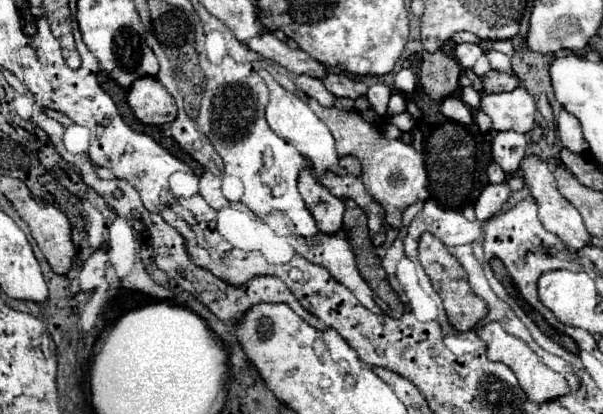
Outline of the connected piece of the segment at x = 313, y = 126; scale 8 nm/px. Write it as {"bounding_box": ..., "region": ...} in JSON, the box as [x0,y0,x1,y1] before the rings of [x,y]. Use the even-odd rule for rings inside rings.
{"bounding_box":[260,69,344,177],"region":[[[266,69],[260,71],[260,77],[266,81],[266,85],[270,89],[270,103],[266,107],[266,121],[268,121],[270,129],[278,137],[290,141],[296,147],[296,151],[312,163],[312,169],[314,169],[316,177],[322,177],[326,171],[332,171],[336,175],[344,175],[344,169],[338,165],[340,157],[334,149],[334,137],[332,137],[330,129],[312,113],[312,109],[306,105],[304,99],[300,99],[298,95],[290,93],[284,87],[280,87]]]}

